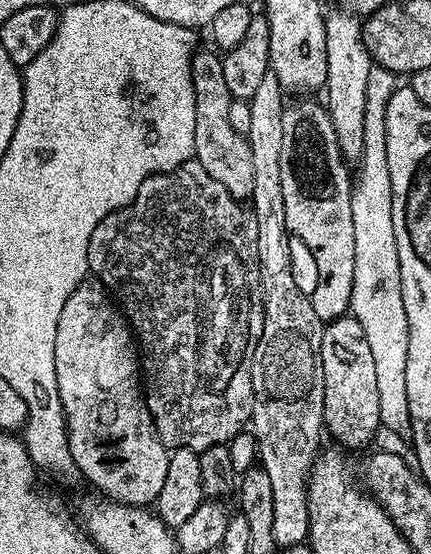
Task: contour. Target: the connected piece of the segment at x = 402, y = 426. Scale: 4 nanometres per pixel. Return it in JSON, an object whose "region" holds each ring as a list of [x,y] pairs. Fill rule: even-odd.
{"region":[[[374,64],[367,83],[367,107],[363,115],[363,147],[365,154],[361,156],[359,168],[361,178],[356,178],[351,199],[351,223],[355,223],[355,279],[351,287],[351,316],[363,327],[363,335],[367,335],[367,344],[371,346],[371,356],[375,362],[375,379],[379,383],[379,411],[381,424],[390,429],[397,437],[412,438],[413,427],[409,419],[407,407],[407,343],[409,328],[407,327],[407,311],[403,307],[403,287],[399,271],[399,247],[395,243],[395,223],[391,223],[391,171],[387,171],[387,103],[391,95],[399,88],[398,74]]]}

